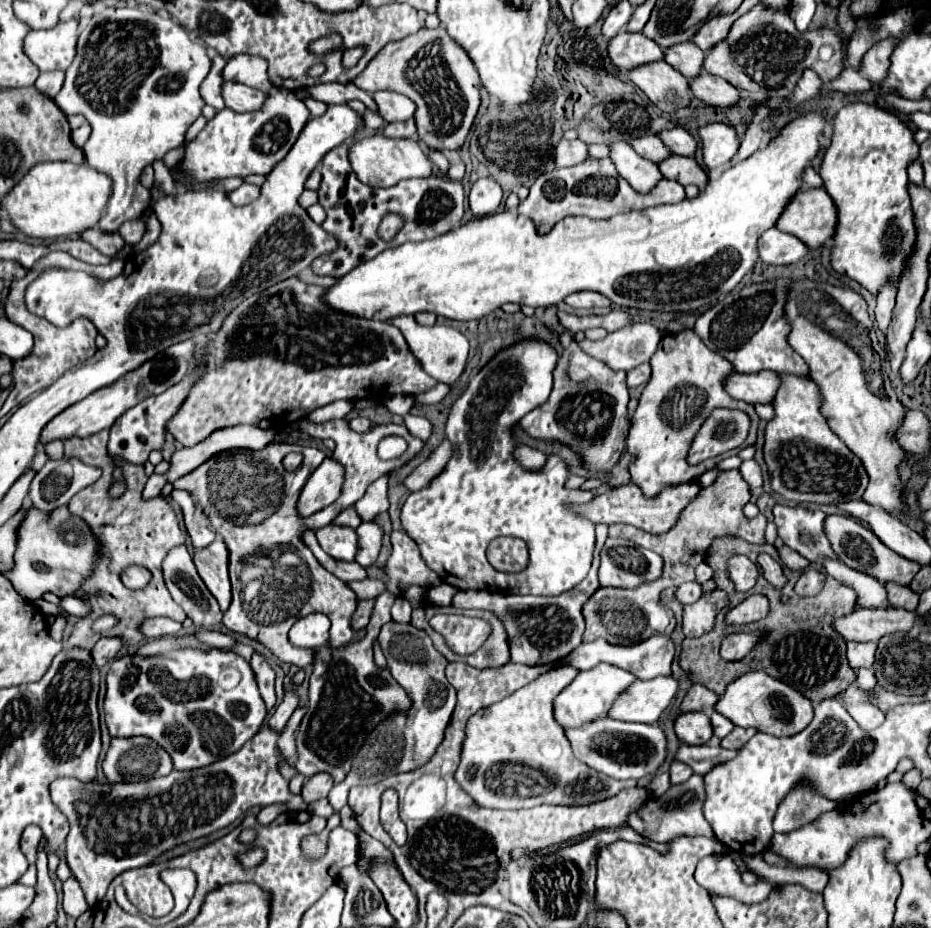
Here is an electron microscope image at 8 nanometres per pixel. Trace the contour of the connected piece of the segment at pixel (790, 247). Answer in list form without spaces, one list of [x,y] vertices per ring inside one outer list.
[[[770,228],[758,238],[758,252],[762,262],[780,266],[798,262],[808,252],[808,246],[804,246],[804,242],[800,242],[792,234]]]

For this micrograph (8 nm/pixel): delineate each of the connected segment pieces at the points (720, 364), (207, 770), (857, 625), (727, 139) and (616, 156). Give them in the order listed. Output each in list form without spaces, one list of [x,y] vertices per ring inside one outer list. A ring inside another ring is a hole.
[[[682,330],[678,334],[664,334],[662,346],[658,346],[654,358],[650,360],[652,366],[652,378],[642,390],[638,408],[630,420],[630,434],[626,440],[626,450],[634,454],[634,462],[630,464],[630,480],[636,482],[646,496],[656,496],[662,486],[668,484],[682,484],[682,482],[694,482],[698,480],[706,470],[710,470],[718,458],[700,462],[698,466],[690,466],[686,462],[686,450],[690,450],[690,438],[702,428],[702,422],[710,416],[714,408],[730,408],[730,410],[742,410],[750,414],[750,442],[754,444],[756,440],[756,428],[758,428],[758,416],[754,412],[752,404],[732,400],[724,388],[722,380],[734,370],[726,358],[722,358],[718,352],[712,352],[710,348],[704,346],[704,342],[692,332],[692,330]]]
[[[262,726],[262,730],[246,742],[238,752],[198,770],[172,770],[164,778],[146,782],[78,782],[76,778],[58,778],[50,786],[52,802],[68,818],[70,832],[66,836],[66,862],[72,876],[80,882],[88,906],[96,906],[108,884],[130,868],[152,864],[160,854],[210,836],[252,806],[286,804],[288,810],[302,810],[302,798],[290,794],[288,780],[278,772],[278,732]],[[126,816],[136,816],[128,820]],[[134,822],[134,828],[132,826]]]
[[[856,608],[850,616],[836,618],[832,622],[834,630],[842,634],[844,640],[856,640],[856,642],[870,642],[880,640],[886,634],[898,632],[898,630],[910,630],[914,624],[914,612],[896,610],[896,608]]]
[[[722,122],[700,126],[698,136],[702,146],[702,160],[708,170],[730,162],[738,150],[738,138],[734,128]]]
[[[612,142],[610,160],[618,168],[618,174],[626,178],[638,192],[648,192],[662,178],[658,166],[642,156],[638,156],[626,142]]]

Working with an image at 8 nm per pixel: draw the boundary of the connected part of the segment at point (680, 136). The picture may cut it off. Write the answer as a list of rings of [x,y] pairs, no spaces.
[[[682,126],[660,130],[658,138],[662,138],[662,142],[666,142],[666,146],[670,146],[674,154],[682,154],[682,156],[694,156],[696,146],[698,146],[696,140]]]

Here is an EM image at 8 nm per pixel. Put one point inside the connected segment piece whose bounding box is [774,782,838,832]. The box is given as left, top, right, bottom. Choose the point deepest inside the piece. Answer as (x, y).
(801, 806)

